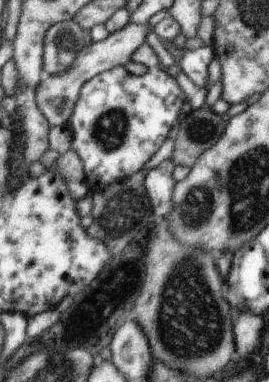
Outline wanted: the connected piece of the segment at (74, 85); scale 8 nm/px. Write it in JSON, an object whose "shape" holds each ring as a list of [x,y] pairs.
{"shape":[[[148,22],[145,25],[129,23],[123,29],[110,33],[105,40],[84,46],[67,71],[55,75],[44,75],[43,80],[36,89],[36,104],[48,121],[50,128],[52,126],[65,127],[80,96],[80,89],[83,84],[97,74],[113,69],[118,65],[129,63],[137,48],[146,41],[148,32],[153,31],[152,28]]]}

